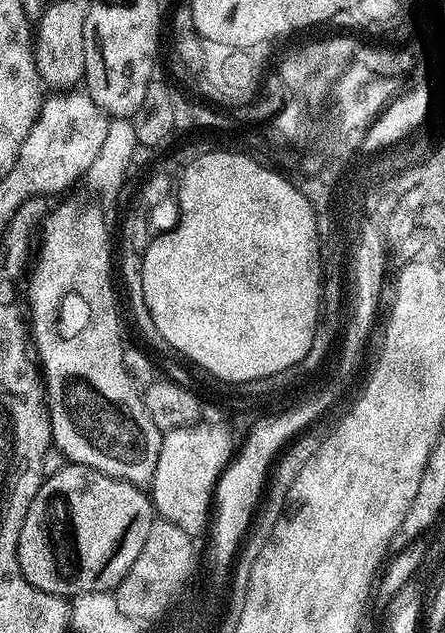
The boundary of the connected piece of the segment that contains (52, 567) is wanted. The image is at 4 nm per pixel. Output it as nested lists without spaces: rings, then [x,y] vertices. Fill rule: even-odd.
[[[66,463],[62,470],[45,478],[42,486],[36,491],[36,499],[32,499],[32,503],[28,507],[28,515],[24,515],[24,527],[20,527],[18,562],[24,579],[28,579],[28,583],[32,583],[32,587],[36,587],[40,591],[67,599],[73,599],[85,593],[108,593],[114,590],[124,579],[124,575],[128,575],[128,567],[132,567],[132,563],[136,563],[136,555],[140,555],[140,550],[144,548],[144,539],[148,539],[148,531],[156,519],[151,498],[147,494],[145,497],[142,493],[145,492],[132,482],[119,481],[118,478],[109,477],[106,473],[96,471],[87,465]]]

